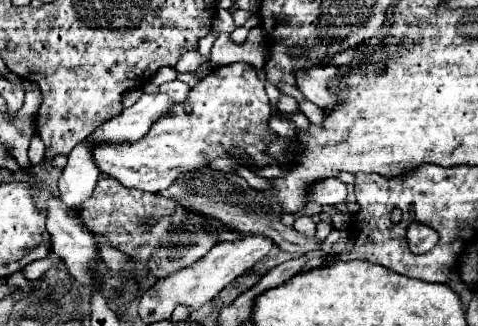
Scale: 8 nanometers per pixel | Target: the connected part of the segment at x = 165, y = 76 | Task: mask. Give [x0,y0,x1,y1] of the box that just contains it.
[151,67,177,85]

